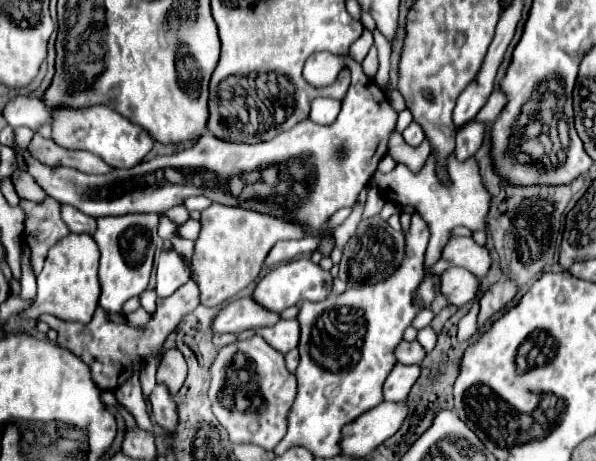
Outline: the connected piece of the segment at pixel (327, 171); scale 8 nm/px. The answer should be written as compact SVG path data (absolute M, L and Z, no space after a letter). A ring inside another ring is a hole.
M352 70L352 82L342 100L342 110L336 122L318 126L312 120L298 122L294 128L280 132L276 138L258 144L232 144L216 140L210 132L202 134L196 144L172 156L156 156L150 162L140 162L128 170L114 170L106 176L90 176L74 168L50 170L28 152L20 152L18 164L34 176L48 196L60 204L70 204L86 216L124 216L126 212L166 212L176 204L184 204L188 196L208 196L226 206L250 208L280 218L296 218L312 230L318 230L340 208L352 206L358 194L370 184L378 162L388 154L388 140L396 128L398 112L390 106L386 92L376 86L364 72ZM344 148L346 158L338 160L338 150ZM276 170L278 178L272 184L248 184L248 176L268 174ZM238 178L238 192L234 188Z

